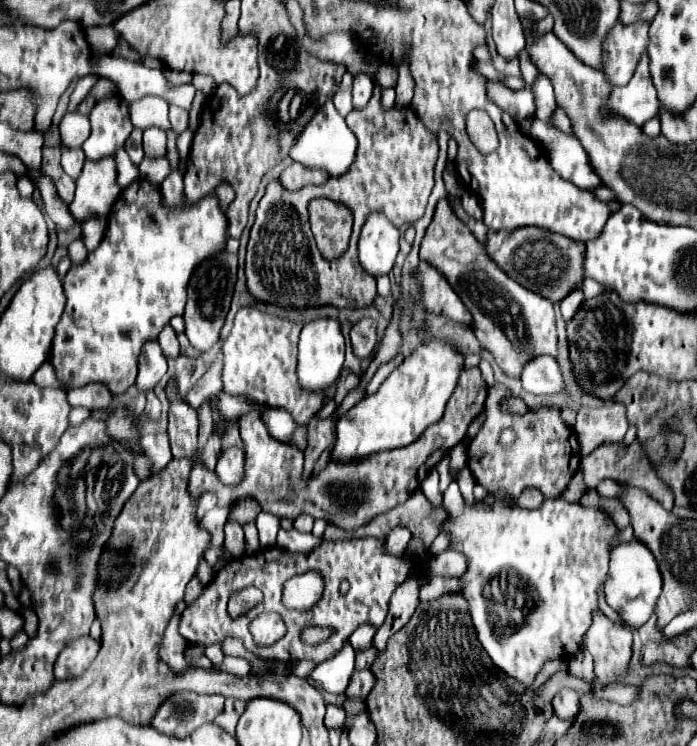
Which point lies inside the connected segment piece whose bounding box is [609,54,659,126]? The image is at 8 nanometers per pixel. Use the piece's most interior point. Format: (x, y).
(638, 101)

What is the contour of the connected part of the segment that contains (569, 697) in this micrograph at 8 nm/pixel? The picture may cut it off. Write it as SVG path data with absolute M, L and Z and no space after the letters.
M561 688L553 698L553 710L559 718L573 718L579 712L579 692L571 688Z

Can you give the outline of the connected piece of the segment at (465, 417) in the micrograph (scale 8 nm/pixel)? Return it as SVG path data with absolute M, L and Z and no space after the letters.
M465 368L459 374L455 392L449 398L441 420L431 424L413 444L373 454L369 458L345 466L329 462L317 478L309 480L301 480L301 468L295 468L295 450L299 448L289 442L275 440L269 434L261 416L245 414L239 418L241 440L245 446L245 474L241 480L241 490L233 490L233 486L223 484L219 476L203 462L195 462L189 474L189 494L199 498L205 492L215 492L219 508L229 508L237 502L231 500L231 494L241 494L241 498L251 496L261 504L265 512L275 516L287 516L295 520L299 514L311 514L313 518L325 518L343 530L357 530L359 526L371 522L377 514L383 514L395 508L397 504L403 504L411 496L411 492L419 488L429 470L435 468L435 464L445 456L445 452L449 452L465 438L469 424L483 410L485 398L487 384L481 378L479 368Z

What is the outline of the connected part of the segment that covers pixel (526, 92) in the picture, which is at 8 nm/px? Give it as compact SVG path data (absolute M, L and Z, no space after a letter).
M499 82L489 84L489 94L491 98L495 98L495 102L509 112L517 122L523 120L525 116L535 114L535 104L533 104L533 92L531 88L521 88L521 90L511 90L501 86Z

